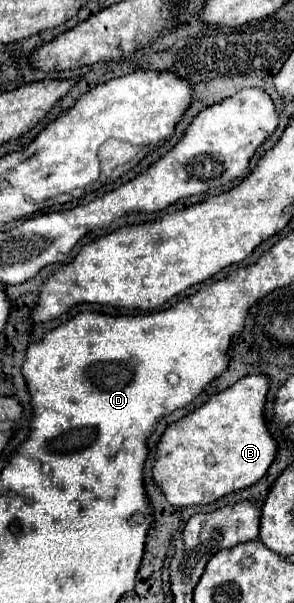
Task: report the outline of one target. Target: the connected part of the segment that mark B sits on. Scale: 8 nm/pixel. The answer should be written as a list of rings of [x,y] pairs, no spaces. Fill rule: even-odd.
[[[263,374],[245,376],[167,426],[155,446],[153,480],[171,506],[213,504],[225,494],[255,484],[267,472],[277,450],[263,422],[267,390],[269,382]]]

